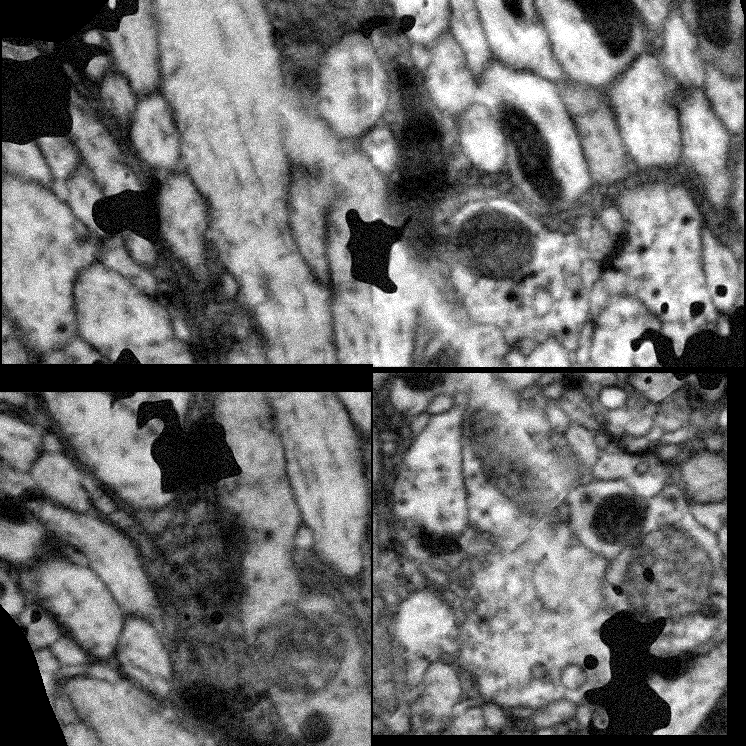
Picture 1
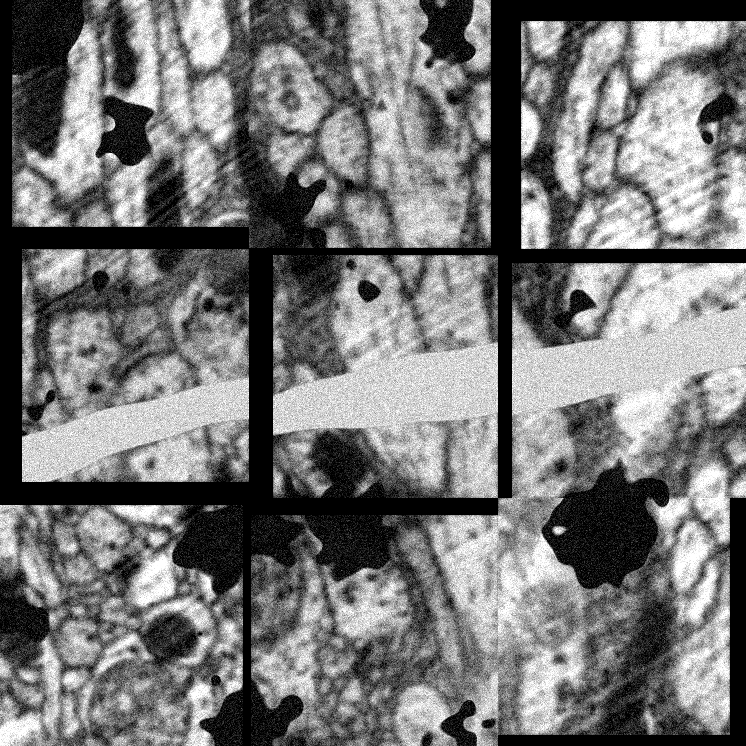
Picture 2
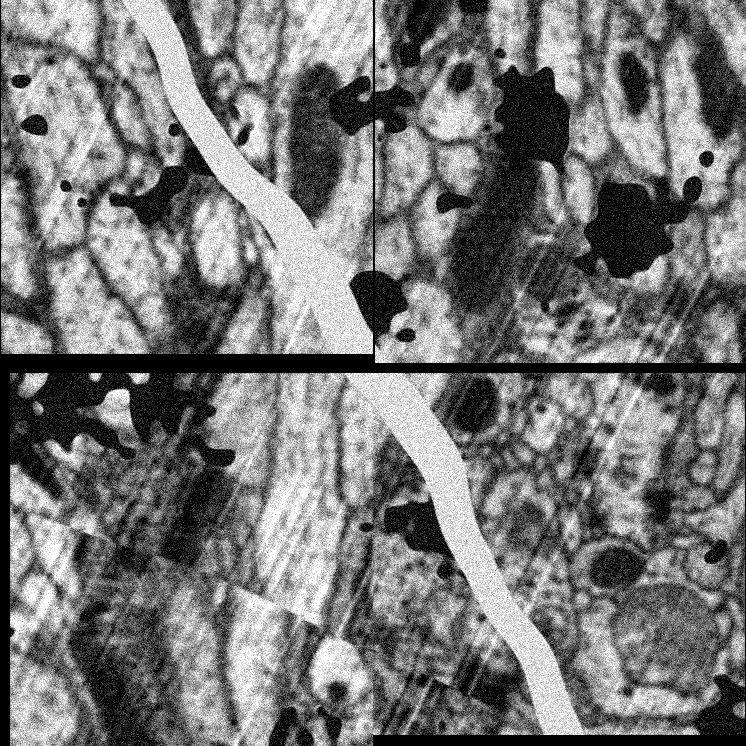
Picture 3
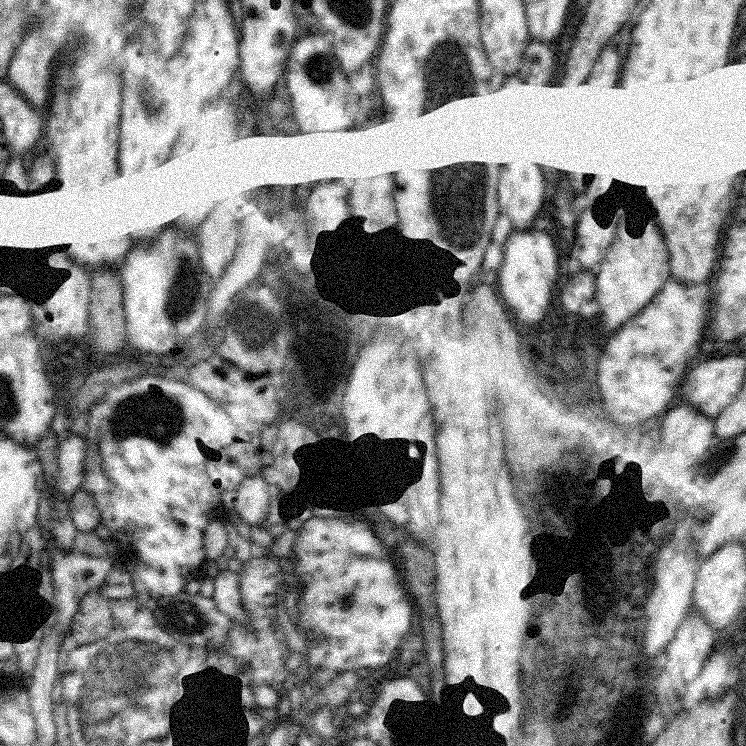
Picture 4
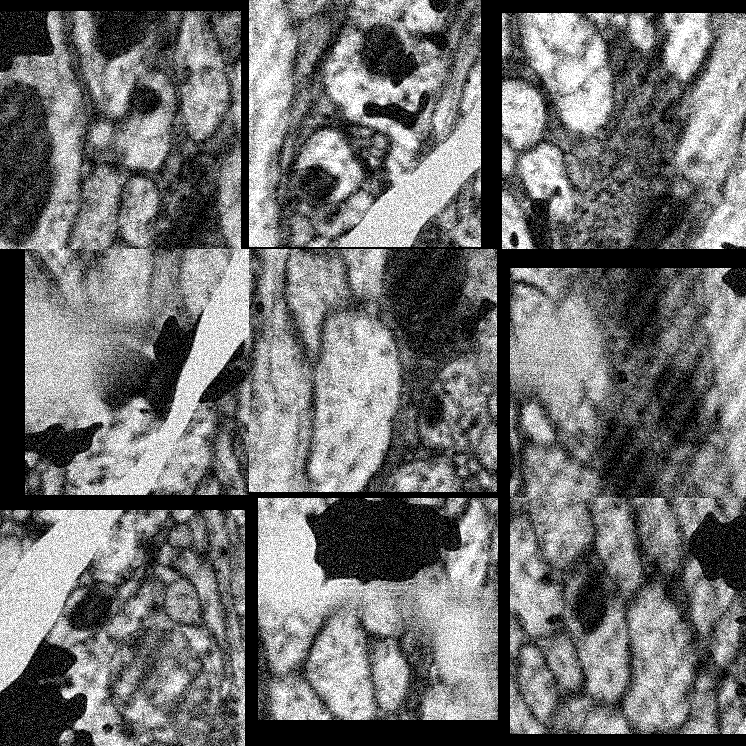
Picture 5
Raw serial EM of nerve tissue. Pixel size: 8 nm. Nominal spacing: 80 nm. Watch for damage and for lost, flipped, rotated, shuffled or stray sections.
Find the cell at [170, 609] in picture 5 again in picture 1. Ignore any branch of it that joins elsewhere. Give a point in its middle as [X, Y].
[705, 474]

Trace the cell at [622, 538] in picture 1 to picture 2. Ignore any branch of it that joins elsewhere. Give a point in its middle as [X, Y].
[181, 631]

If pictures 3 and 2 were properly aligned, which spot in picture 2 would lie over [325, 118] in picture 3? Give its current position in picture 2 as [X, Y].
[418, 122]

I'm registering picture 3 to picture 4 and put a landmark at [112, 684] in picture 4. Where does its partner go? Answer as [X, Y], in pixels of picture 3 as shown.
[685, 624]

